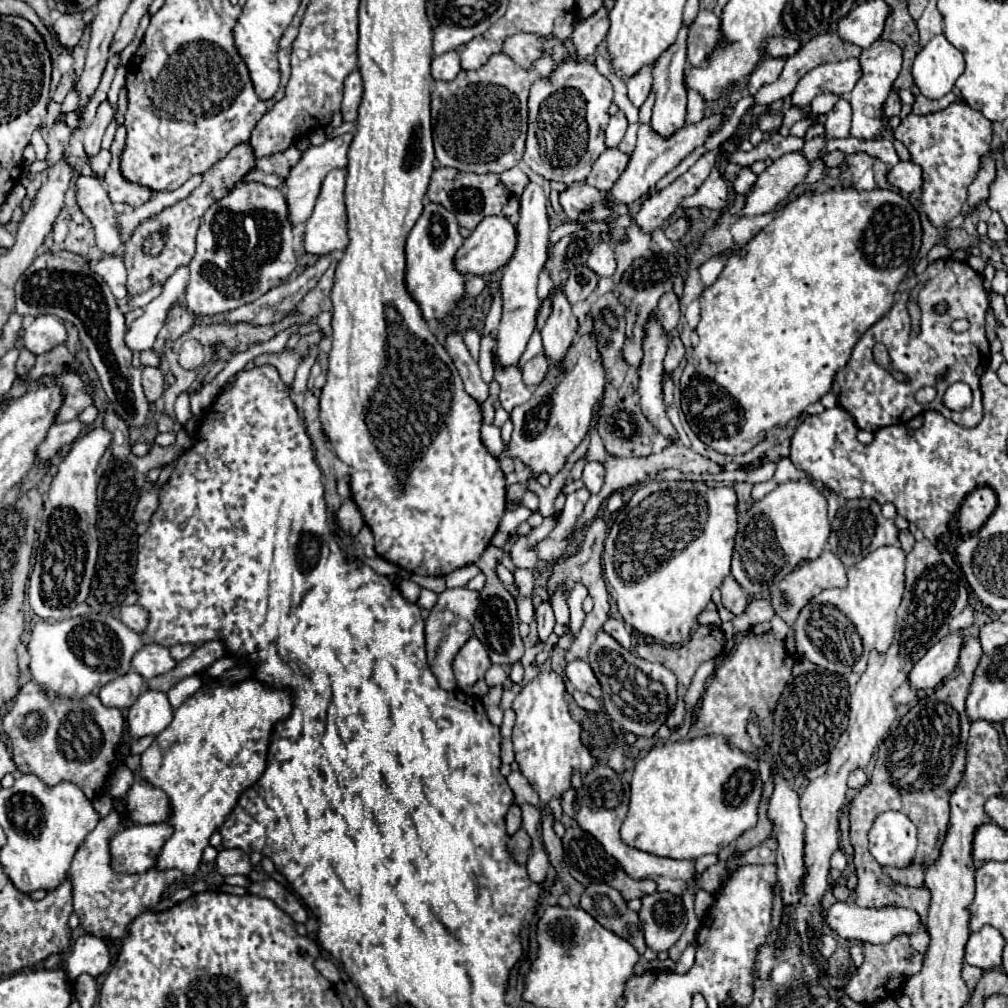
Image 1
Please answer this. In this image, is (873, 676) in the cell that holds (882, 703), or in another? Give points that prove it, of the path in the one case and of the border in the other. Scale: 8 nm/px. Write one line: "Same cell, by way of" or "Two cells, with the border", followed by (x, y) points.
Same cell, by way of (874, 691)

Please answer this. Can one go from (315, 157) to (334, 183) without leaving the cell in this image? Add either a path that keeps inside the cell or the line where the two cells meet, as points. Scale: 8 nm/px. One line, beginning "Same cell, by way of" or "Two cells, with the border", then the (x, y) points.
Two cells, with the border (303, 226), (310, 218), (310, 215), (312, 215), (316, 199), (321, 191), (326, 175), (334, 169), (347, 170)

